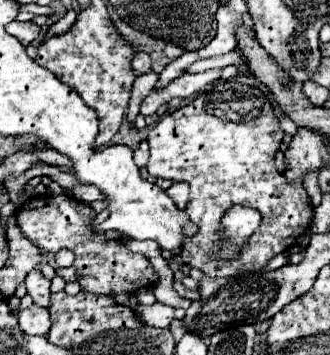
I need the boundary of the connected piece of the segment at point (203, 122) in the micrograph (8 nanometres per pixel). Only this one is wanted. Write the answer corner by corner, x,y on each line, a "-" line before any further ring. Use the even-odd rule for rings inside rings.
244,82
218,84
216,90
204,92
188,106
166,114
148,132
148,174
190,184
186,212
198,224
200,232
184,242
184,264
202,270
206,276
234,276
238,270
260,270
274,254
294,246
310,228
314,208
302,186
302,178
288,180
274,166
274,154
280,148
282,136
284,132
270,98
-
232,204
258,208
262,212
262,224
236,262
208,260
208,254
218,244
216,230
220,216

